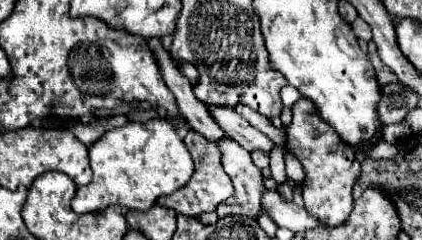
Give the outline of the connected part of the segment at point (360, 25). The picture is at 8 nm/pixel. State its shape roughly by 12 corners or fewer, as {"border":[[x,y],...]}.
{"border":[[364,20],[352,22],[356,38],[370,42],[372,32]]}

